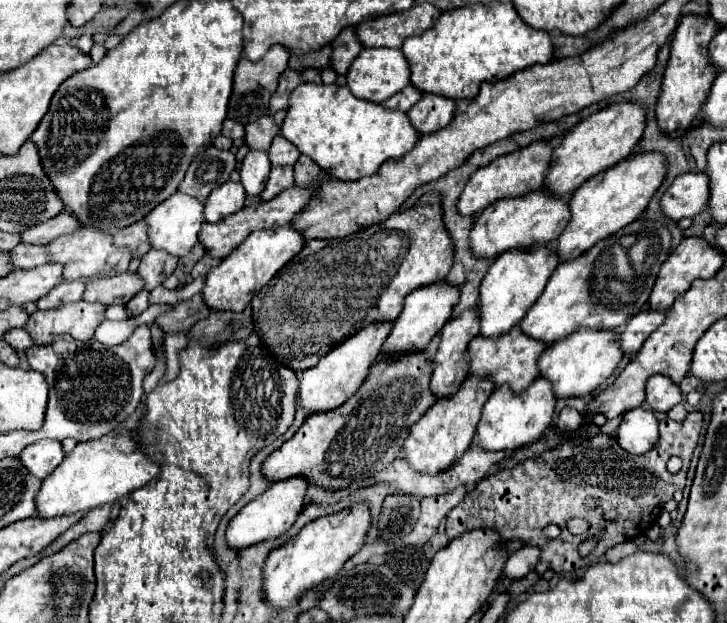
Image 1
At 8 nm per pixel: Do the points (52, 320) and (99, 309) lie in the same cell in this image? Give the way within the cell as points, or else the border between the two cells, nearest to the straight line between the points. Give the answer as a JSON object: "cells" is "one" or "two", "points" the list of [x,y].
{"cells":"one","points":[[85,305]]}

